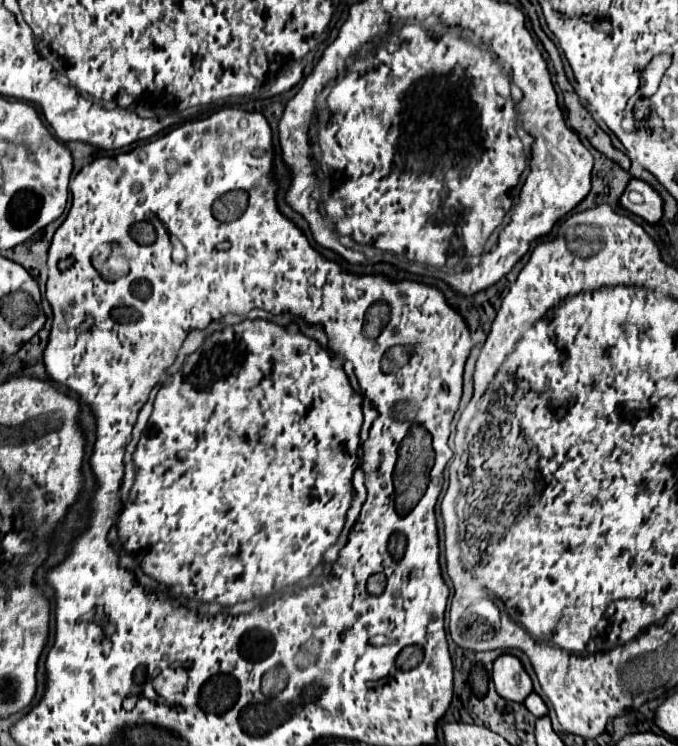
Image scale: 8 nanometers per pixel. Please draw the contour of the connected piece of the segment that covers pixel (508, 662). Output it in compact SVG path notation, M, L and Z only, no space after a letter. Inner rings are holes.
M500 655L494 661L492 681L498 695L508 701L522 703L532 693L530 675L524 671L520 659L516 659L514 655Z

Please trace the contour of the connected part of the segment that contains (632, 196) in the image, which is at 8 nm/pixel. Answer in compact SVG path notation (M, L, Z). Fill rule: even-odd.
M632 179L626 193L622 195L622 207L630 213L642 217L646 223L656 225L662 219L662 197L644 181Z

